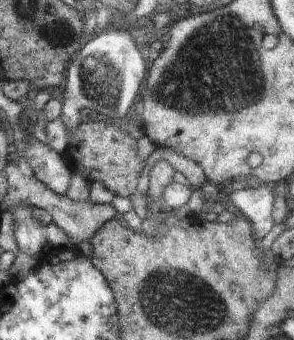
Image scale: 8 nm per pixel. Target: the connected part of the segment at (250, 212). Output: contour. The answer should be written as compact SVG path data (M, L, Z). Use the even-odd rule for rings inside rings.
M262 184L256 190L242 189L230 194L230 202L253 225L258 244L269 236L272 228L271 211L277 195L276 187L276 184Z

